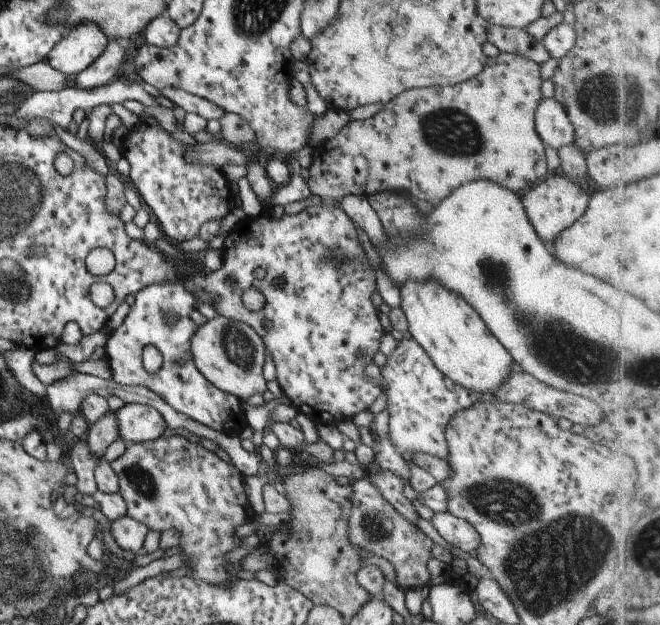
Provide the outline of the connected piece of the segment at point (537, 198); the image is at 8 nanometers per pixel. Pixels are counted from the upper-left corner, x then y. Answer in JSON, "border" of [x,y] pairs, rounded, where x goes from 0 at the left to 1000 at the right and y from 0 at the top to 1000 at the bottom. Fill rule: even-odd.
{"border":[[[845,275],[830,277],[817,293],[808,296],[795,309],[789,310],[788,323],[797,352],[805,358],[814,379],[826,390],[838,389],[853,365],[868,358],[891,326],[892,309],[877,299],[871,291],[859,288]]]}

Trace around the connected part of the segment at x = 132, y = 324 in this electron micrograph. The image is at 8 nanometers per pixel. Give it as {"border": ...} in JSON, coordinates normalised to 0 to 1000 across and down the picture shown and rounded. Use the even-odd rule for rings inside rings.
{"border":[[[248,450],[224,456],[203,474],[205,483],[192,506],[174,528],[164,533],[158,552],[156,573],[168,594],[168,608],[186,619],[218,616],[262,658],[276,661],[282,669],[324,691],[359,694],[365,678],[370,678],[365,643],[321,618],[292,584],[288,549],[298,522],[286,510],[286,501],[294,494],[294,475],[286,464],[274,450]],[[250,496],[262,496],[271,506],[259,525],[245,515],[245,499]],[[223,552],[235,555],[247,573],[247,582],[233,602],[226,602],[215,589],[215,555]]]}

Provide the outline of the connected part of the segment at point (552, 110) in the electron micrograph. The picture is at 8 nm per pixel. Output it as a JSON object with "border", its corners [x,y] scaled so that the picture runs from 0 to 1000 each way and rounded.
{"border":[[[821,158],[809,181],[809,205],[824,235],[844,242],[870,224],[859,182],[838,158]]]}

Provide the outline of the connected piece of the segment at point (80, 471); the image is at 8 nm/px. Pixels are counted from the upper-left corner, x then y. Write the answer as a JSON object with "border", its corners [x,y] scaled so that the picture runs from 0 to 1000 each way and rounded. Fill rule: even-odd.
{"border":[[[127,706],[114,709],[103,734],[108,739],[108,750],[111,750],[111,758],[114,758],[114,768],[117,770],[112,782],[126,792],[139,794],[145,787],[139,754],[156,734],[144,734],[138,730]]]}

